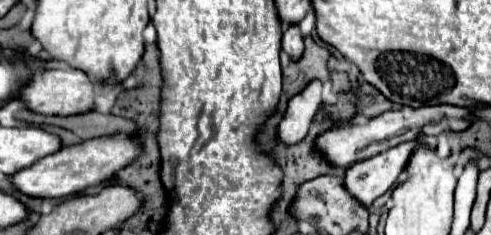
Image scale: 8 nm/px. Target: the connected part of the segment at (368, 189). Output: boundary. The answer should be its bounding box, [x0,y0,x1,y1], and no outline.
[343,142,413,206]

